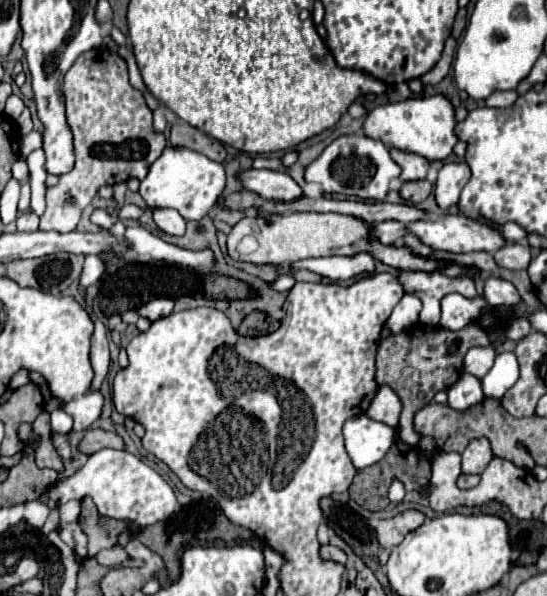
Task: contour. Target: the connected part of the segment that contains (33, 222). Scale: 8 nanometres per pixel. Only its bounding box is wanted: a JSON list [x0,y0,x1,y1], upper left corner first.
[17,211,39,233]

